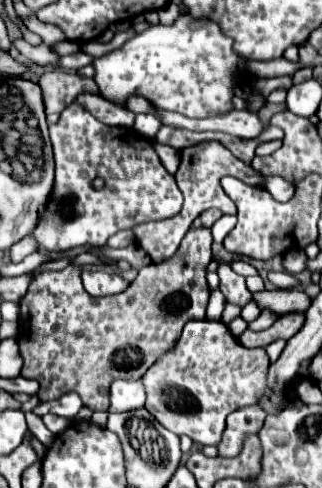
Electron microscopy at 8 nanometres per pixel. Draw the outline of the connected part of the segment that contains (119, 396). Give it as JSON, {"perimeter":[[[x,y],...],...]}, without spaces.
{"perimeter":[[[113,381],[111,383],[111,413],[123,413],[145,405],[145,387],[141,381]]]}

